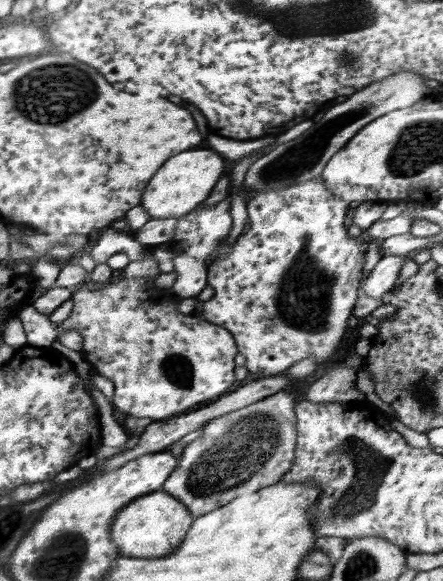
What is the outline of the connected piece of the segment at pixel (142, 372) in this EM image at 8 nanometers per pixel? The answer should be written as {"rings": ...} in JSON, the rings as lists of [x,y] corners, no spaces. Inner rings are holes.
{"rings":[[[151,255],[149,257],[141,257],[135,261],[130,261],[127,267],[123,269],[123,280],[117,280],[117,283],[107,283],[105,287],[98,290],[89,289],[79,289],[76,293],[72,295],[72,300],[74,303],[73,309],[69,317],[65,319],[61,324],[54,324],[49,320],[49,317],[44,316],[39,313],[33,306],[23,308],[17,317],[21,320],[23,329],[25,329],[26,341],[31,346],[49,346],[57,337],[62,333],[75,330],[83,336],[83,345],[80,352],[85,357],[86,361],[95,367],[95,371],[99,372],[101,375],[108,377],[113,383],[114,394],[113,394],[113,406],[117,407],[119,411],[131,415],[131,417],[151,417],[151,419],[167,419],[177,416],[177,413],[183,413],[199,403],[207,403],[207,401],[214,401],[217,398],[224,395],[225,391],[229,389],[235,383],[234,378],[234,359],[235,355],[238,353],[238,349],[232,336],[231,332],[227,329],[221,327],[220,325],[212,324],[211,322],[203,319],[203,317],[194,314],[181,314],[177,313],[177,303],[169,299],[165,299],[165,305],[159,303],[159,287],[155,286],[155,279],[161,275],[161,270],[159,269],[159,264],[156,262]]]}

